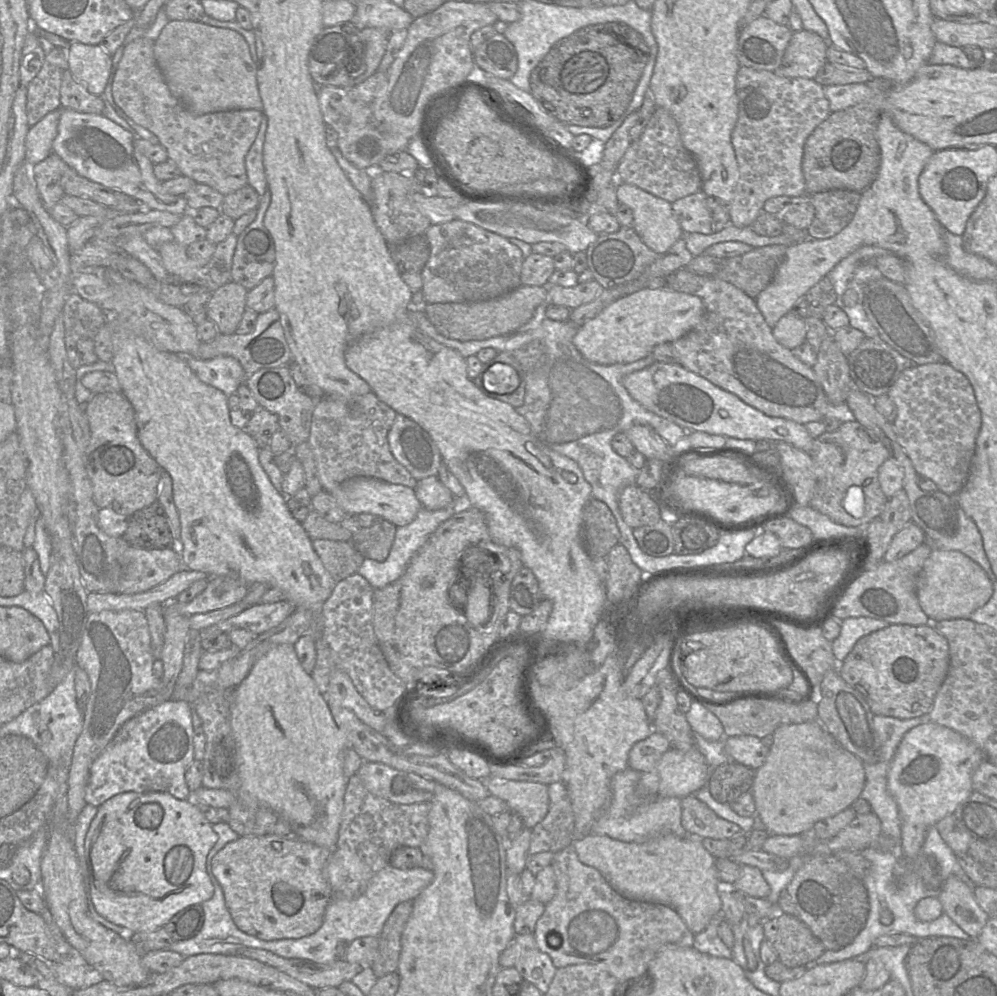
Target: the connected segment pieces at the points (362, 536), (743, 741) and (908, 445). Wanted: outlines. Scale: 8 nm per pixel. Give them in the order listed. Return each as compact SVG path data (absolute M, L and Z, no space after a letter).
M382 520L370 527L361 527L352 535L352 543L364 557L383 562L387 559L397 527Z
M750 735L725 737L724 749L731 761L754 770L764 764L769 752L760 738Z
M948 363L913 365L901 372L888 395L897 409L893 425L897 442L921 477L935 483L938 490L955 497L963 488L970 471L976 439L981 428L981 412L969 380Z

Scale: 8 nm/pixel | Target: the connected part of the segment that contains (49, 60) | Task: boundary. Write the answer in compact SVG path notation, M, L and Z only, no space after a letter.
M54 47L47 51L43 65L27 88L27 119L30 127L37 124L43 117L61 108L61 83L65 70L69 70L66 50Z

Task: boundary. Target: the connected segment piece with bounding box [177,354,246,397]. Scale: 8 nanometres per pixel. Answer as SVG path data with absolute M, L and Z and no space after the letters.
M177 354L205 384L222 391L227 397L235 394L246 374L240 363L230 356L201 360L186 354Z

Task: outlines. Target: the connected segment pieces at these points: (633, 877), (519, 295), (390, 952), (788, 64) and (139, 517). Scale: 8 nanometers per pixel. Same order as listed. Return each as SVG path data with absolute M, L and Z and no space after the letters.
M589 833L582 839L573 841L572 845L579 861L597 869L609 885L623 898L672 907L689 931L696 935L704 931L715 916L721 914L722 906L719 896L719 879L715 870L716 859L702 845L703 839L696 835L679 837L665 833L646 842L636 843Z
M521 285L503 296L487 301L425 304L424 312L441 335L466 342L512 334L525 325L537 307L544 303L547 303L546 287Z
M413 901L401 902L386 920L378 937L378 954L371 966L377 978L397 971L401 952L401 935L412 909Z
M801 29L793 32L780 65L774 73L787 78L814 79L826 63L829 41L817 33Z
M155 501L130 515L123 538L142 549L172 549L173 537L162 505Z

